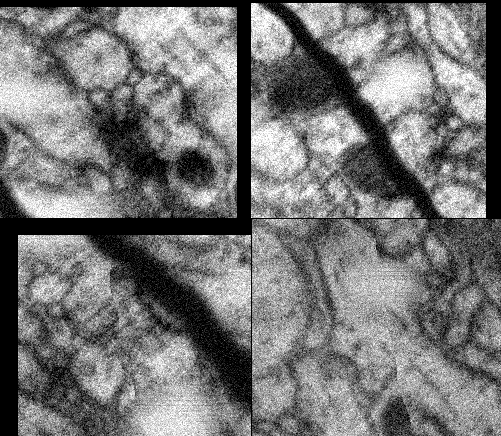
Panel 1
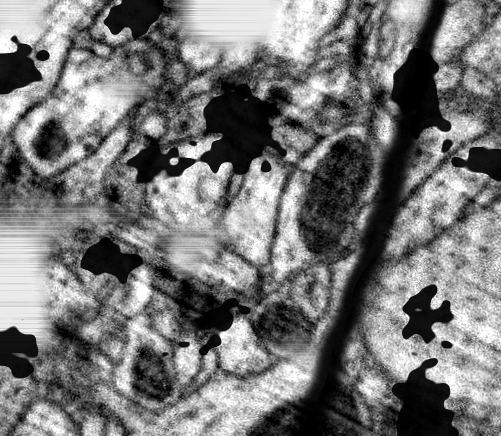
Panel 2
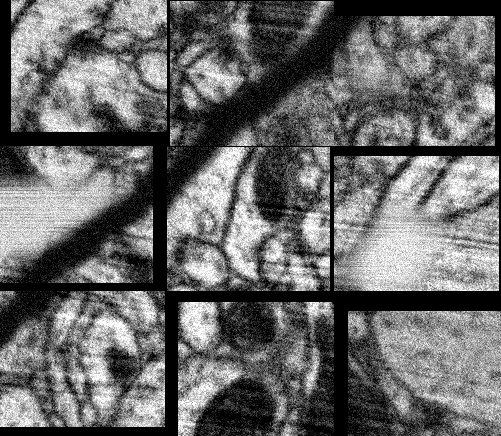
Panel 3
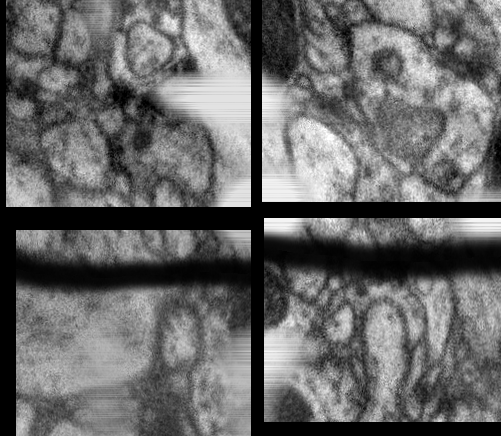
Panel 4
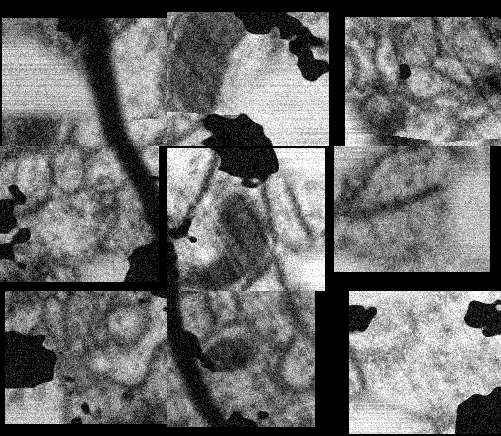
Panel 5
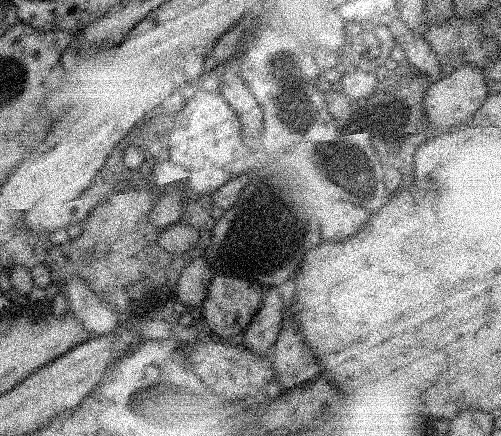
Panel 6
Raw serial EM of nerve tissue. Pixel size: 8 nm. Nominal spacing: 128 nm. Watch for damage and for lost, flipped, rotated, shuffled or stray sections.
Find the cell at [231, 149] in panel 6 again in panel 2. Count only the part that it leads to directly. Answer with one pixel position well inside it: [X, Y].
[187, 183]

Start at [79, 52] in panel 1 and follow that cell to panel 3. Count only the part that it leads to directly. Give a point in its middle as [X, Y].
[154, 9]

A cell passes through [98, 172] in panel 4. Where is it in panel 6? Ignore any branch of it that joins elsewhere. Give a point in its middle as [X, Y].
[452, 100]

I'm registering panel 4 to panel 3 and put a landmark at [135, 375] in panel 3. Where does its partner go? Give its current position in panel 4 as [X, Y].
[359, 364]

